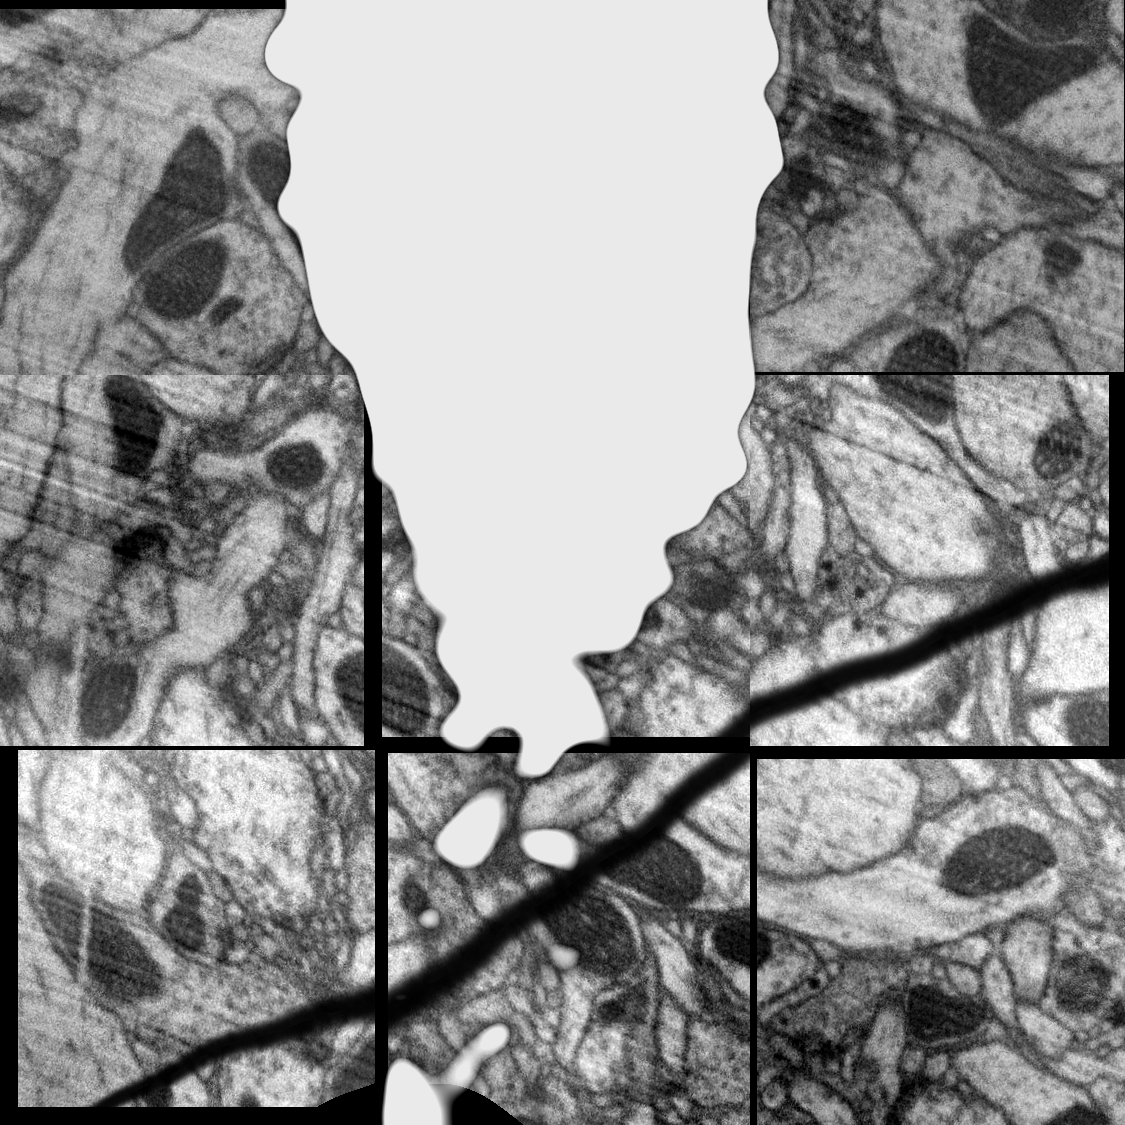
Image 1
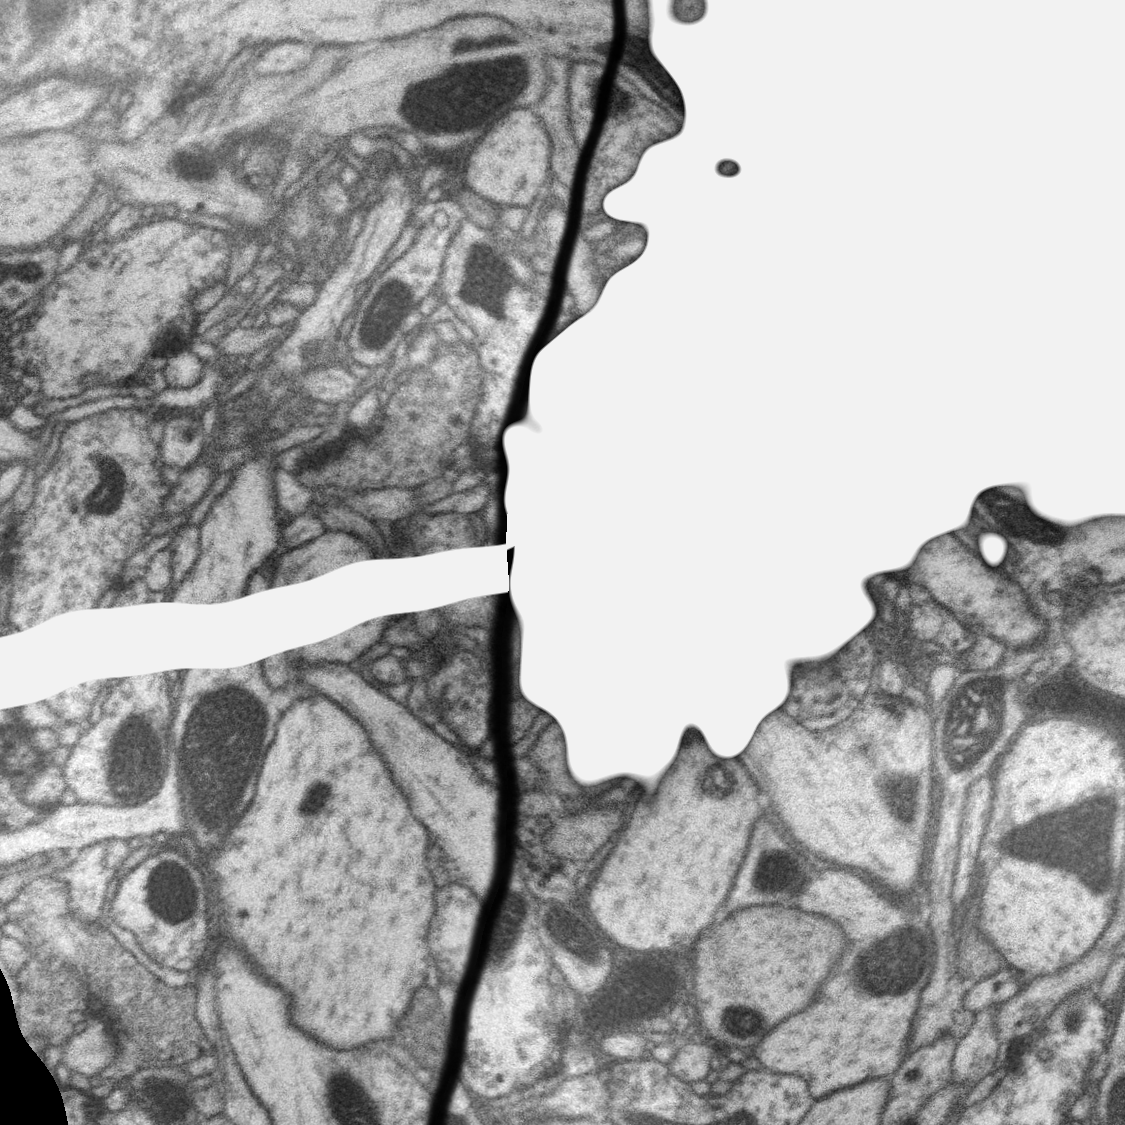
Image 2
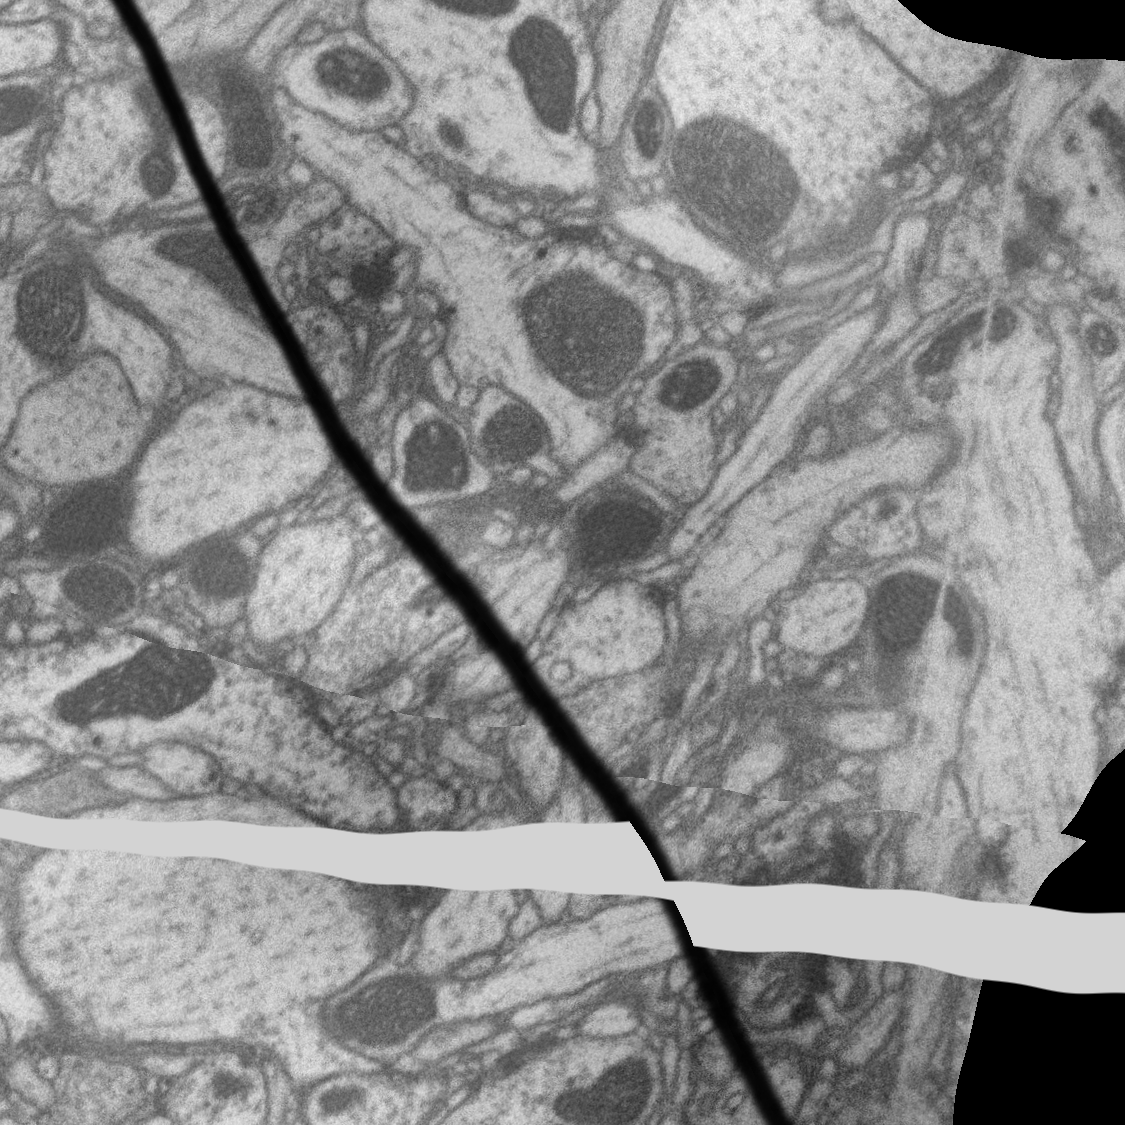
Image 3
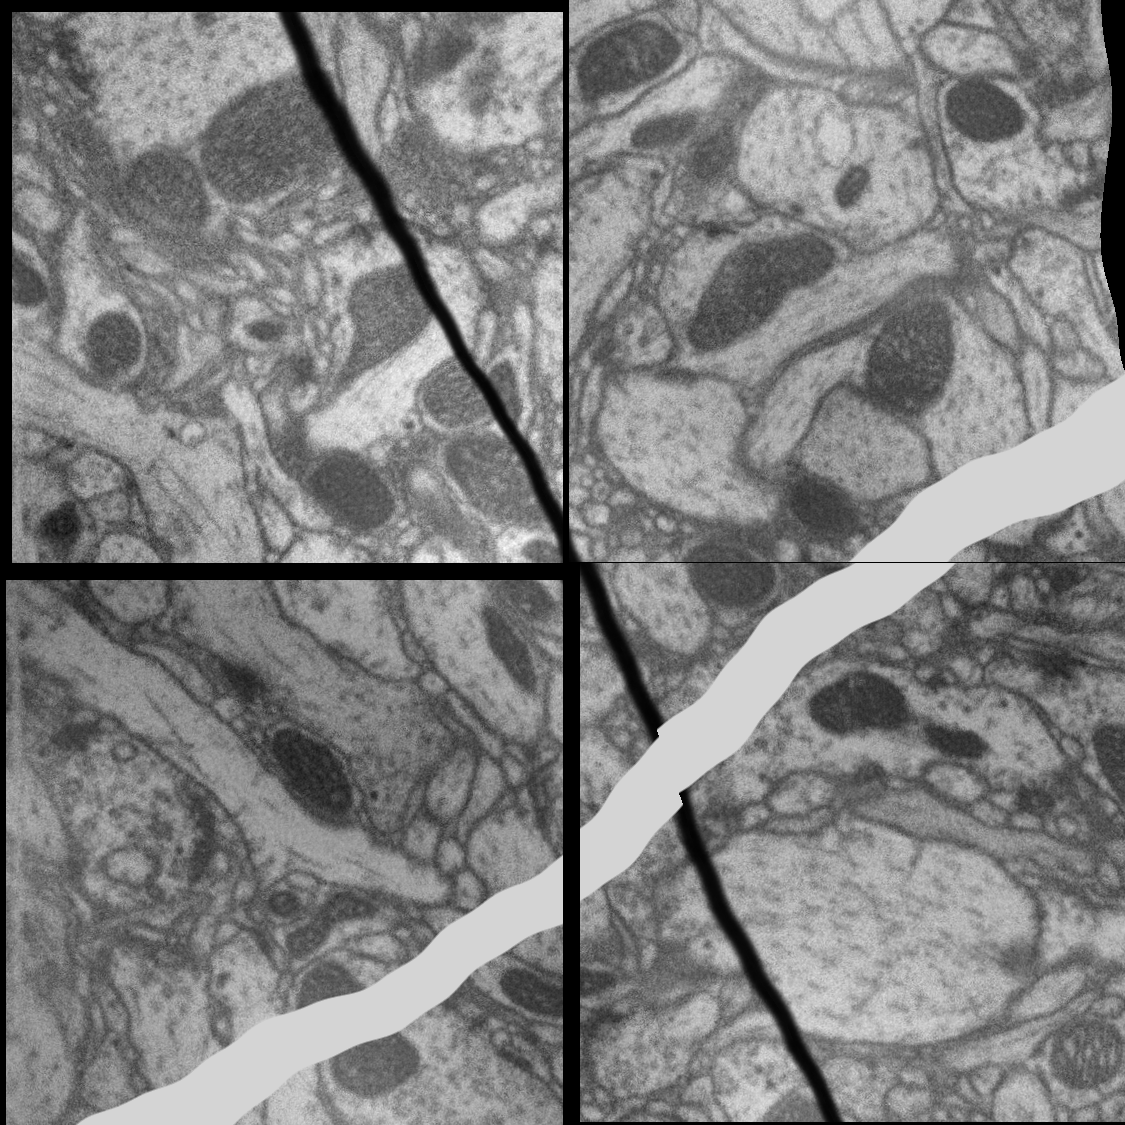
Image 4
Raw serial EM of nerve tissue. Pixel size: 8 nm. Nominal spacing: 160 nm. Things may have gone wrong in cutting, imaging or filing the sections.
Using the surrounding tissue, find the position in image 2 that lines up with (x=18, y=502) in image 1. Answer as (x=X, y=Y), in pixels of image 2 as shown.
(x=351, y=16)

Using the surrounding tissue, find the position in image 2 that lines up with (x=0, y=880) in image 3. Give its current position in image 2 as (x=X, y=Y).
(x=393, y=1089)

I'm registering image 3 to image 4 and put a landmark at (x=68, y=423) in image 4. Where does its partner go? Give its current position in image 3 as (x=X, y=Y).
(x=910, y=483)

